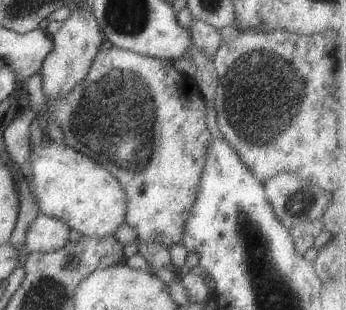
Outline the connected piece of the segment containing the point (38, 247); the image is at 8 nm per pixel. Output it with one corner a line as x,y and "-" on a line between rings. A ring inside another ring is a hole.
40,214
30,226
26,237
26,253
51,253
64,248
70,240
71,228
62,219

